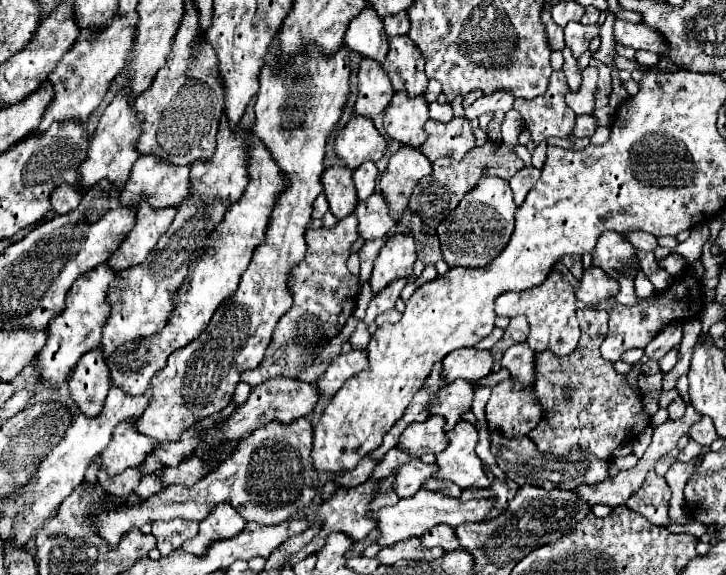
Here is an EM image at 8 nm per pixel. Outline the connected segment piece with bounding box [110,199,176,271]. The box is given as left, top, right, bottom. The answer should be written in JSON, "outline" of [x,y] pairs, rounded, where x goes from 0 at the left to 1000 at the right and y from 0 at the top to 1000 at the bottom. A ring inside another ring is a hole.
{"outline":[[[201,346],[193,350],[187,391],[176,405],[174,419],[152,447],[152,464],[157,471],[168,471],[196,457],[212,433],[218,416],[231,402],[240,377],[242,377],[242,360],[212,363]]]}

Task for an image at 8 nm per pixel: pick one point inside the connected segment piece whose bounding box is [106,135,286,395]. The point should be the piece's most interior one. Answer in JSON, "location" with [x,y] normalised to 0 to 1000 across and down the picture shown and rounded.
{"location":[295,483]}

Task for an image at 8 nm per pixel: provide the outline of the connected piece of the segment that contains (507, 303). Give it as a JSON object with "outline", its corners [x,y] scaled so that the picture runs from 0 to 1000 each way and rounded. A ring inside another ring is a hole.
{"outline":[[[769,461],[758,482],[733,503],[725,506],[697,506],[683,517],[683,548],[711,551],[722,548],[730,565],[727,600],[738,614],[760,610],[763,617],[785,617],[799,590],[799,572],[793,558],[793,506],[799,489],[774,461]]]}

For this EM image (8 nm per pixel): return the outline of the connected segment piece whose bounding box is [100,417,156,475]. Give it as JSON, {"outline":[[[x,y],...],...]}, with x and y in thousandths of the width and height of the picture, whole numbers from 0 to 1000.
{"outline":[[[182,725],[179,732],[168,732],[163,746],[157,746],[152,774],[138,791],[140,812],[152,826],[163,826],[176,812],[193,812],[201,791],[215,777],[215,767],[209,760],[187,750],[187,732],[187,725]]]}

